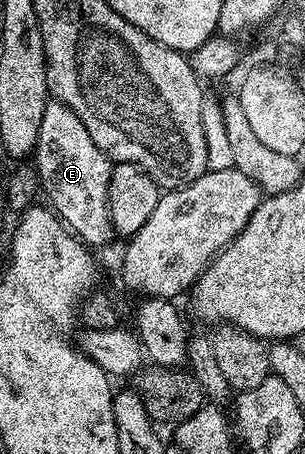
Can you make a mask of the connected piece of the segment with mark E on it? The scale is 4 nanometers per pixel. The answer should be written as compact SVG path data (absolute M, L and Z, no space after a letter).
M51 101L43 109L35 152L35 170L40 190L45 191L48 206L58 219L90 248L105 247L115 239L113 222L109 216L109 186L113 163L108 155L91 141L91 133L83 129L83 121L66 103Z

